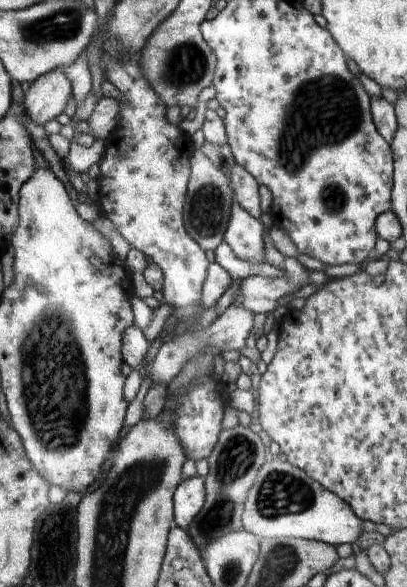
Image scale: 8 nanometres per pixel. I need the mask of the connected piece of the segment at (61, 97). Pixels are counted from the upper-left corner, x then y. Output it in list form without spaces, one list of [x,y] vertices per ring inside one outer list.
[[[57,67],[37,77],[25,93],[26,114],[34,123],[44,124],[66,109],[72,97],[72,81],[63,69]]]

